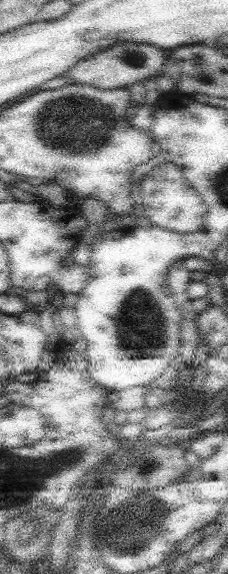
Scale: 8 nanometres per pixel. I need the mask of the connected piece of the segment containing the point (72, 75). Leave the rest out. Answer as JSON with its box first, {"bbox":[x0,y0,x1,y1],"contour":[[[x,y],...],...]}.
{"bbox":[60,41,170,89],"contour":[[[118,41],[111,47],[84,57],[74,65],[60,79],[75,79],[81,85],[97,86],[101,89],[115,89],[130,86],[133,83],[145,82],[151,77],[159,77],[170,52],[148,43],[133,43],[132,41]]]}

